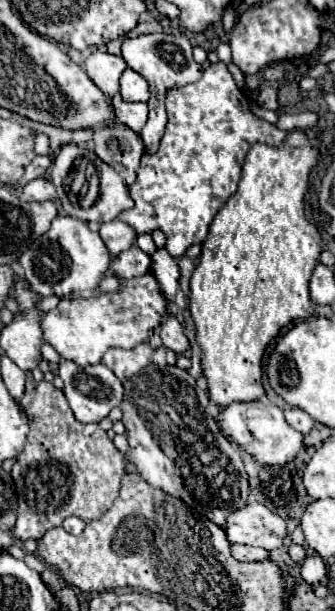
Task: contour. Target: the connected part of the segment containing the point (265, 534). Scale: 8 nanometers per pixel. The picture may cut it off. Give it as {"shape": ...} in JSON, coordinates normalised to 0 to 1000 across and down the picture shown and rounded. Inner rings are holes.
{"shape":[[[725,743],[731,769],[743,781],[743,813],[737,827],[725,833],[707,833],[707,840],[696,840],[696,846],[684,846],[684,859],[678,859],[678,879],[690,889],[725,889],[725,892],[761,892],[761,895],[785,895],[797,902],[833,899],[857,879],[857,859],[851,849],[833,846],[827,840],[815,840],[809,833],[797,833],[791,827],[773,823],[773,797],[779,787],[773,784],[773,763],[746,745]]]}

